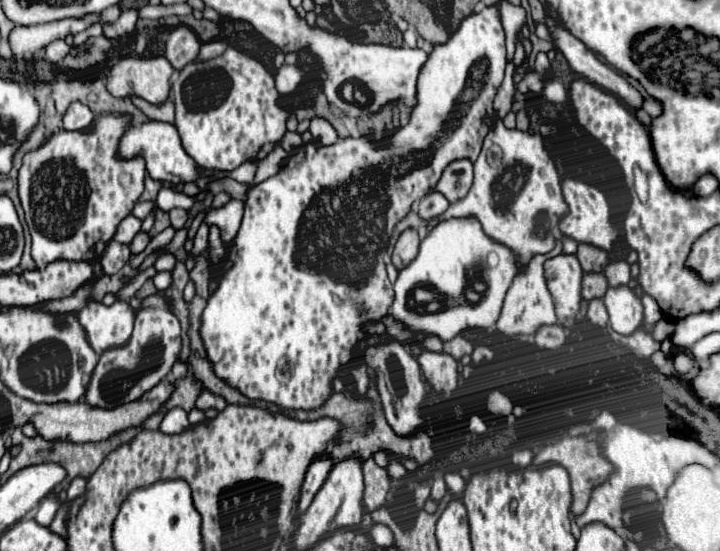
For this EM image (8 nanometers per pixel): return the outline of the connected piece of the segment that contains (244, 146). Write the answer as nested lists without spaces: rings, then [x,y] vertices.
[[[231,46],[213,60],[187,64],[179,72],[179,78],[173,82],[173,98],[175,128],[179,130],[185,152],[195,160],[199,168],[231,172],[247,160],[263,160],[287,132],[285,122],[289,118],[289,112],[285,108],[279,108],[279,92],[273,74],[260,61]]]

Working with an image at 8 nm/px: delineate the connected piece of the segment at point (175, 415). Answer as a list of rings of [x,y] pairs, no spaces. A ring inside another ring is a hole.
[[[183,408],[169,410],[161,422],[161,432],[165,432],[165,434],[179,434],[187,428],[189,428],[189,420],[187,420],[187,412]]]

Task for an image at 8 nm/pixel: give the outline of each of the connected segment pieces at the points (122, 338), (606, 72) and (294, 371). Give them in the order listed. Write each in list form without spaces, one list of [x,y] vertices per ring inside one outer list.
[[[117,300],[113,306],[101,302],[87,302],[81,310],[75,310],[73,316],[79,320],[87,334],[87,342],[101,356],[109,348],[125,346],[133,332],[135,310],[129,302]]]
[[[547,26],[547,30],[553,40],[553,46],[559,52],[563,52],[563,56],[567,58],[573,72],[581,74],[591,84],[597,84],[597,86],[613,92],[615,96],[625,100],[633,110],[641,108],[643,96],[639,94],[637,88],[633,88],[627,82],[625,76],[621,76],[619,72],[615,72],[607,64],[603,64],[591,50],[585,48],[583,42],[575,40],[575,36],[571,36],[571,32],[567,32],[563,26]]]
[[[483,8],[481,12],[467,16],[467,20],[463,20],[459,30],[451,36],[451,40],[447,44],[439,44],[433,48],[427,64],[423,66],[423,72],[419,74],[419,84],[417,84],[419,104],[411,110],[409,124],[399,128],[391,136],[389,146],[375,146],[365,136],[337,140],[331,146],[321,146],[317,142],[309,142],[309,144],[299,146],[275,176],[271,176],[269,180],[257,184],[255,188],[251,188],[247,192],[245,216],[243,216],[241,228],[233,240],[231,256],[225,262],[225,266],[229,266],[229,268],[223,270],[223,276],[219,278],[215,292],[207,300],[207,306],[201,314],[201,328],[199,328],[203,346],[207,352],[207,360],[211,362],[213,372],[223,382],[227,382],[229,386],[233,386],[235,390],[239,390],[241,394],[245,394],[251,400],[273,402],[273,404],[277,404],[281,408],[289,408],[289,410],[315,410],[329,400],[329,396],[333,394],[333,380],[339,376],[339,370],[343,366],[349,366],[351,362],[355,362],[353,350],[357,348],[357,342],[367,336],[363,332],[363,326],[369,322],[381,322],[389,314],[389,308],[395,300],[393,284],[387,278],[387,270],[385,270],[385,262],[383,262],[387,242],[389,242],[389,236],[391,236],[395,224],[411,210],[411,204],[415,200],[423,198],[431,188],[435,188],[435,184],[439,182],[439,178],[449,162],[459,160],[459,158],[469,158],[471,162],[477,160],[477,156],[481,152],[483,138],[497,122],[497,116],[493,110],[493,98],[495,98],[497,88],[503,82],[503,72],[505,72],[505,32],[501,28],[499,8]]]

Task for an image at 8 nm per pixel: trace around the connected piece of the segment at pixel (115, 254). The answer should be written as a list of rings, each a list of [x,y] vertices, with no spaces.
[[[111,240],[111,244],[107,244],[105,254],[103,254],[103,258],[101,258],[103,272],[105,272],[107,276],[117,274],[117,272],[119,272],[119,268],[123,268],[123,264],[129,260],[129,256],[131,256],[129,246],[119,244],[119,242]]]

